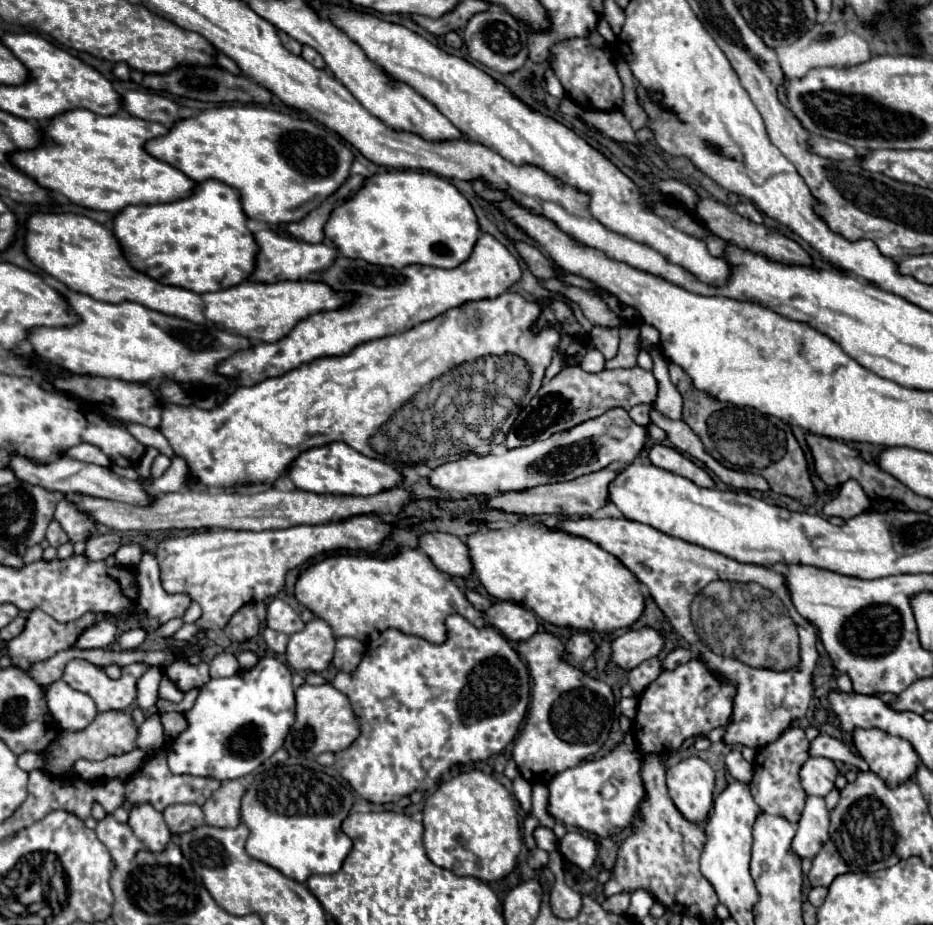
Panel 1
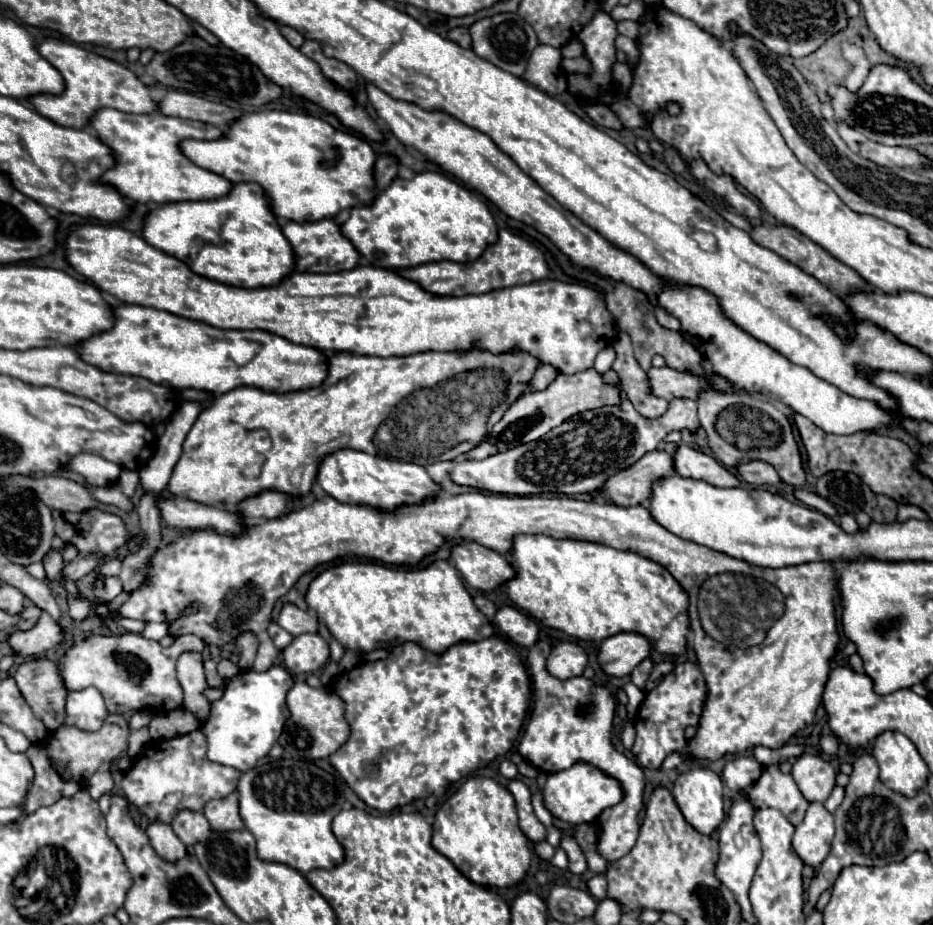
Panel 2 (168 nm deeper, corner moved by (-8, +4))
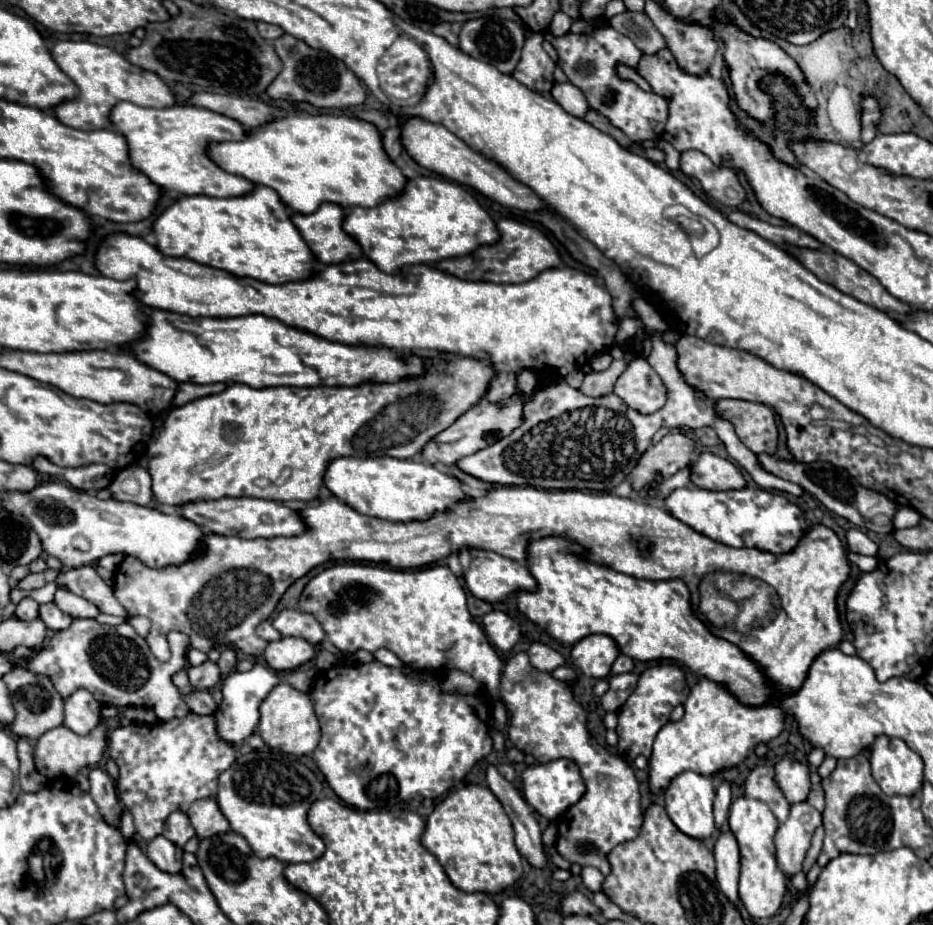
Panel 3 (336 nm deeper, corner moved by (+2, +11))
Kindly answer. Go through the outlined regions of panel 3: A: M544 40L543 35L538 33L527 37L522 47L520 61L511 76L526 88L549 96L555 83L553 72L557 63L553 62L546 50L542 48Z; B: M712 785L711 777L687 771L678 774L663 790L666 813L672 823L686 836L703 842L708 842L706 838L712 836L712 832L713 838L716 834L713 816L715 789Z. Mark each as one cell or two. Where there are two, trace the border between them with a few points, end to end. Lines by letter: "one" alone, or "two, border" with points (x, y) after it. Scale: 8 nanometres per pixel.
A: one
B: one

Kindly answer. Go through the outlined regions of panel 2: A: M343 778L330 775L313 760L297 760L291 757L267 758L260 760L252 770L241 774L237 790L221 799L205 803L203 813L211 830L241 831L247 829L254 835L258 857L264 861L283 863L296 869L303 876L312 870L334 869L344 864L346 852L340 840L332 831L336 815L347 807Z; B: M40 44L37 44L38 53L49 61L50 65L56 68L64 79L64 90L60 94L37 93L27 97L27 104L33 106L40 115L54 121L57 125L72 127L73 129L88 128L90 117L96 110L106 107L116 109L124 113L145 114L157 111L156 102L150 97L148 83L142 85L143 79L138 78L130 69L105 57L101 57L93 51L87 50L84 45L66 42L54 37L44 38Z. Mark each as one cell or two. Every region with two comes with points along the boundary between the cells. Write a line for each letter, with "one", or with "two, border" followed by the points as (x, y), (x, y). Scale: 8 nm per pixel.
A: two, border (237, 790), (239, 817), (245, 827)
B: one

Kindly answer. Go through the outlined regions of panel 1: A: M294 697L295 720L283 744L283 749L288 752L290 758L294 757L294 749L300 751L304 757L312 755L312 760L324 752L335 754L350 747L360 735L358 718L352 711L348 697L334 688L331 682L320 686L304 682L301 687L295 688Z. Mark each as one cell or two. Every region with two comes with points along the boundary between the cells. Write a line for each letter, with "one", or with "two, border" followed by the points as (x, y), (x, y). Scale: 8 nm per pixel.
A: one

